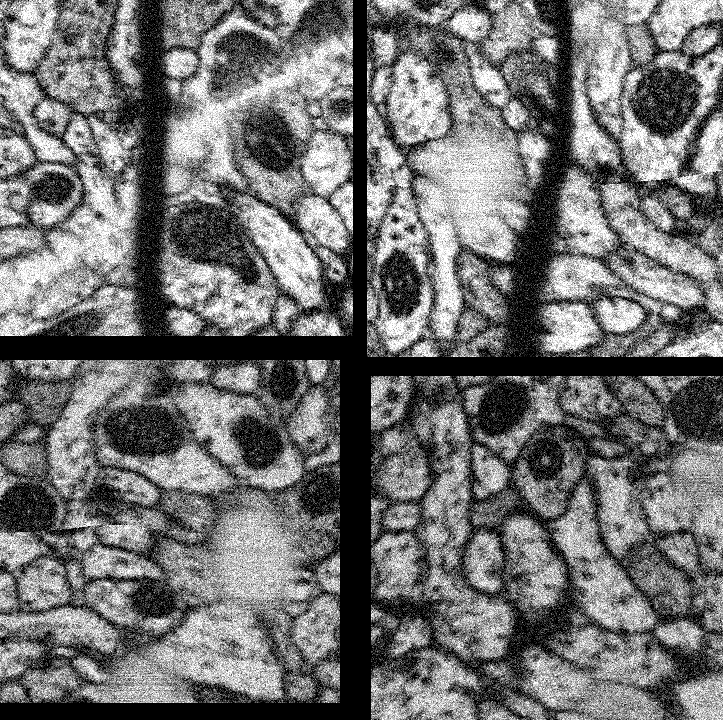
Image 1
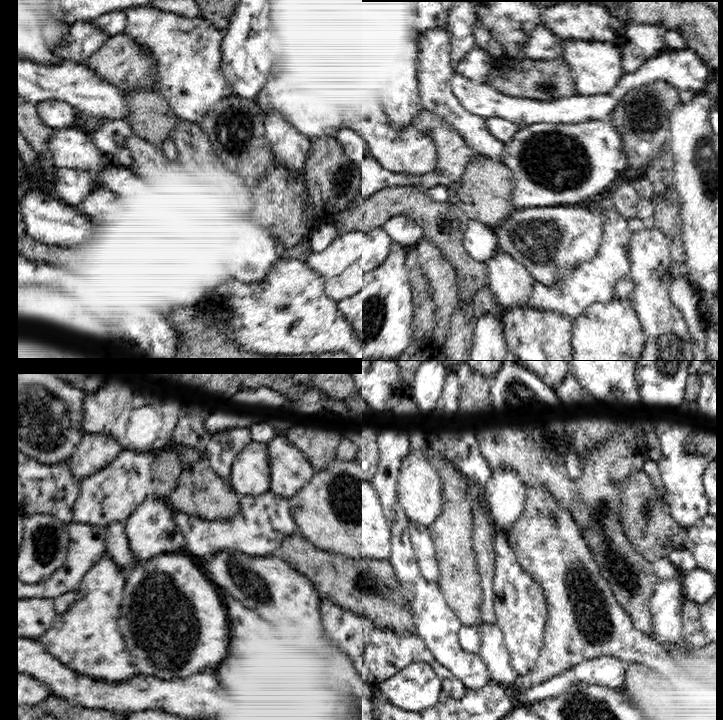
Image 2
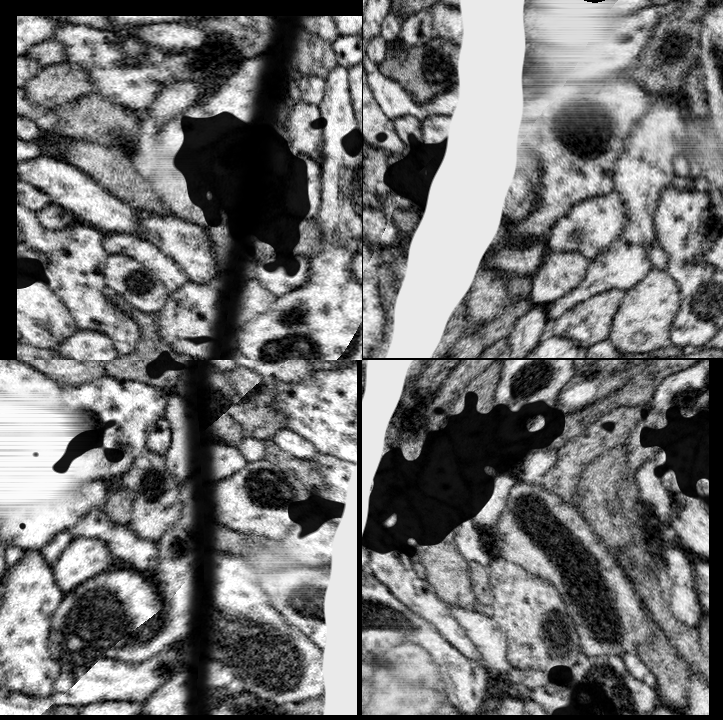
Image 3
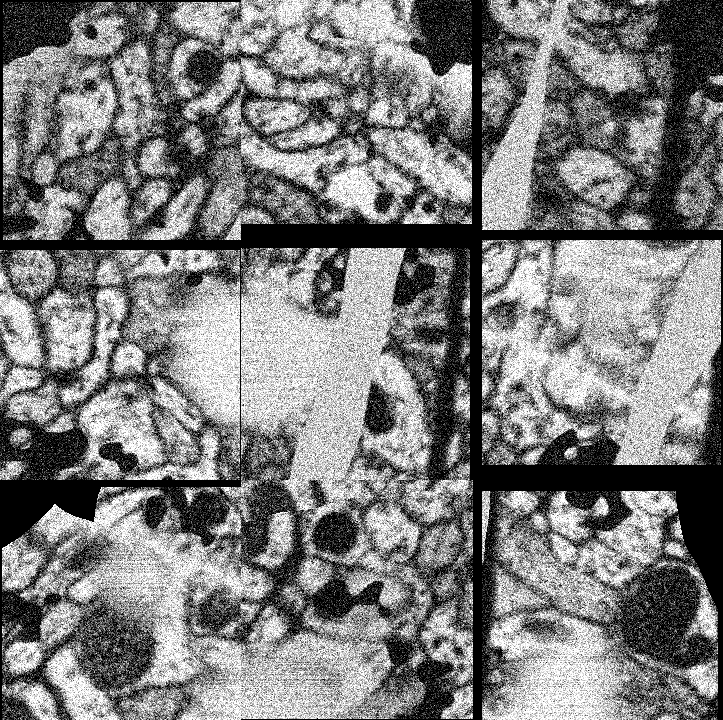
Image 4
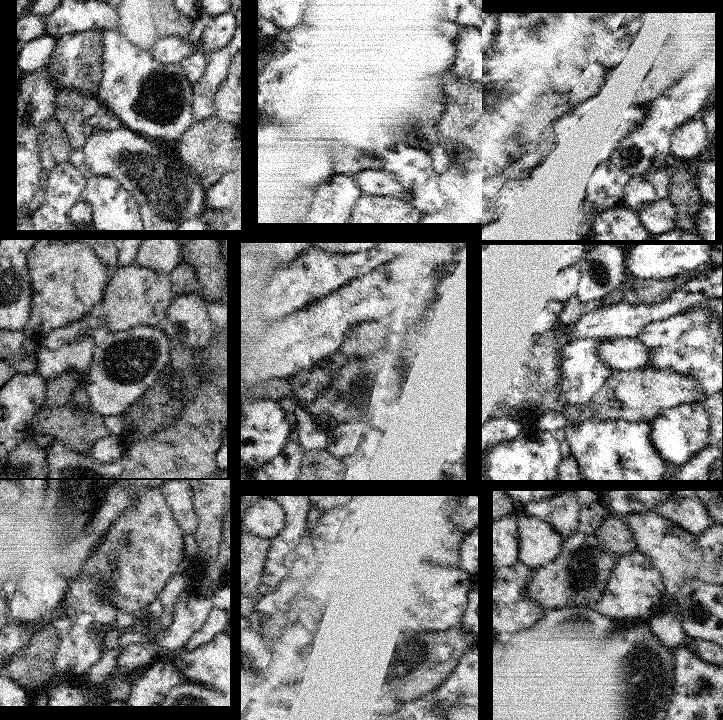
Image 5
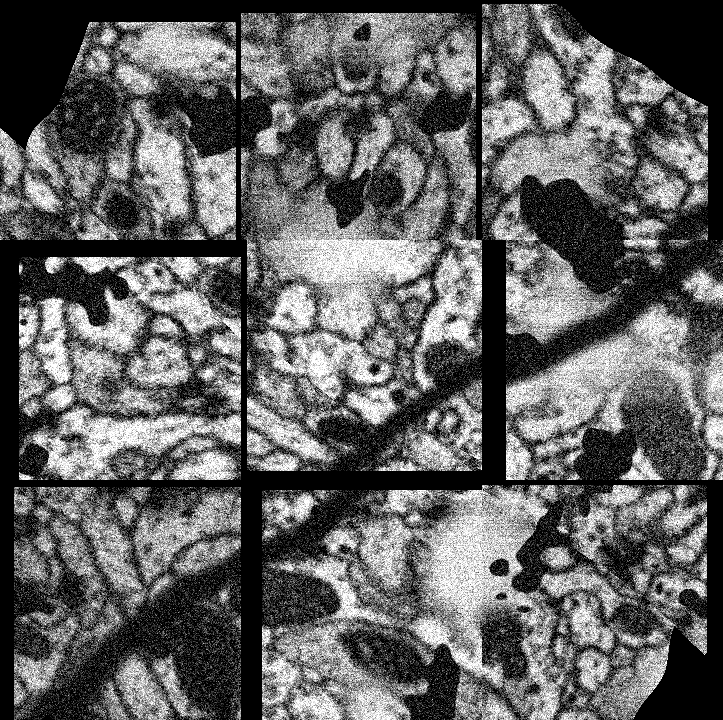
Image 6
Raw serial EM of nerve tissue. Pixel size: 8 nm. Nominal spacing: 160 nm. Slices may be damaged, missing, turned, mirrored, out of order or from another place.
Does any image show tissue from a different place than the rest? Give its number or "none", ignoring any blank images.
none

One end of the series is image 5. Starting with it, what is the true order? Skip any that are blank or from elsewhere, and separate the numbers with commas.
5, 2, 3, 4, 6, 1

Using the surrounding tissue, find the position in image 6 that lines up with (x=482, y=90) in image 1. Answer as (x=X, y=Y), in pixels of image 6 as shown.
(x=70, y=362)

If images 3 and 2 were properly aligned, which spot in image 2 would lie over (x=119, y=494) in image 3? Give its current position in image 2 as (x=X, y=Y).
(x=161, y=465)

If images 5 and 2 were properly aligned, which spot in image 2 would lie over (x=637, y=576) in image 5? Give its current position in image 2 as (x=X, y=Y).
(x=152, y=512)

